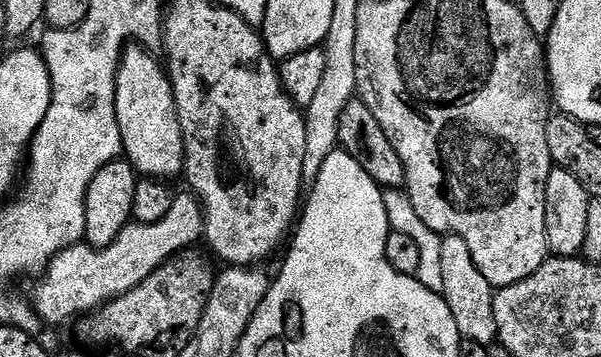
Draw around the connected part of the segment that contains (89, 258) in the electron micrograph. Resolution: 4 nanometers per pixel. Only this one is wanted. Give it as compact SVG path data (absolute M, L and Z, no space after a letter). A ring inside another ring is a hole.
M187 191L180 192L173 199L173 207L169 207L165 219L157 219L157 223L129 223L104 249L80 243L61 250L42 270L40 277L43 278L29 296L30 304L44 326L74 322L80 315L86 315L137 287L137 283L149 279L149 275L166 261L198 246L195 244L202 237L203 207L198 197Z

